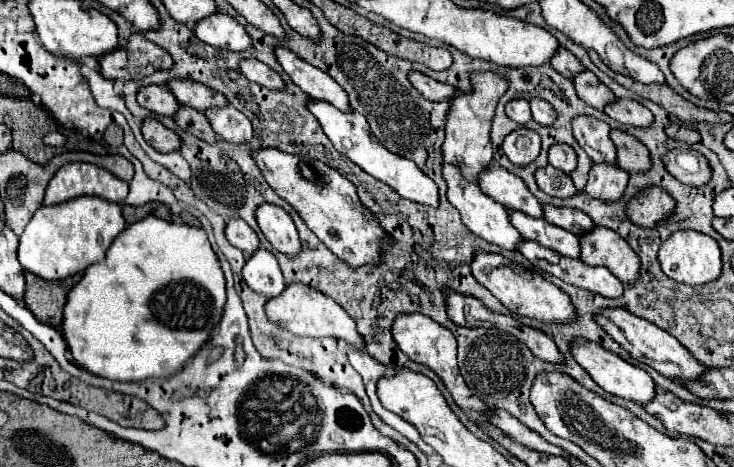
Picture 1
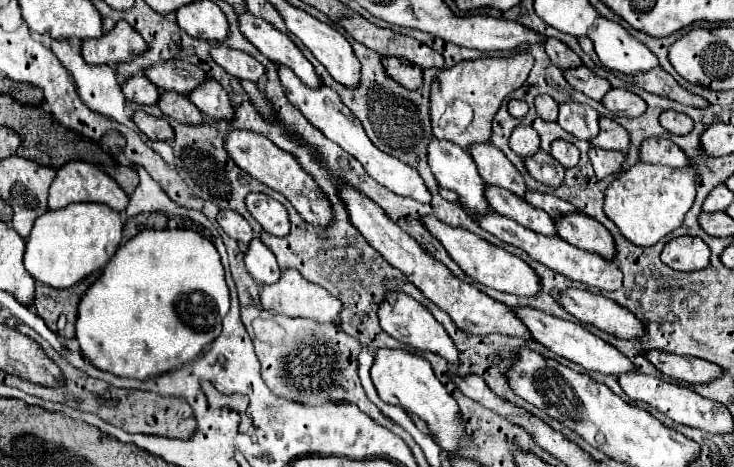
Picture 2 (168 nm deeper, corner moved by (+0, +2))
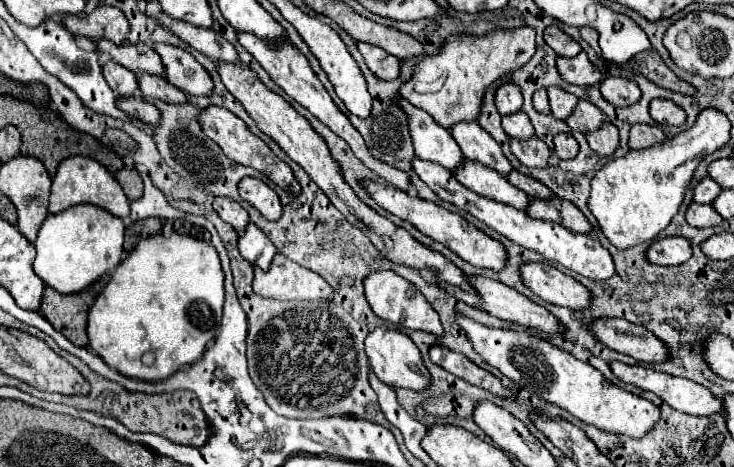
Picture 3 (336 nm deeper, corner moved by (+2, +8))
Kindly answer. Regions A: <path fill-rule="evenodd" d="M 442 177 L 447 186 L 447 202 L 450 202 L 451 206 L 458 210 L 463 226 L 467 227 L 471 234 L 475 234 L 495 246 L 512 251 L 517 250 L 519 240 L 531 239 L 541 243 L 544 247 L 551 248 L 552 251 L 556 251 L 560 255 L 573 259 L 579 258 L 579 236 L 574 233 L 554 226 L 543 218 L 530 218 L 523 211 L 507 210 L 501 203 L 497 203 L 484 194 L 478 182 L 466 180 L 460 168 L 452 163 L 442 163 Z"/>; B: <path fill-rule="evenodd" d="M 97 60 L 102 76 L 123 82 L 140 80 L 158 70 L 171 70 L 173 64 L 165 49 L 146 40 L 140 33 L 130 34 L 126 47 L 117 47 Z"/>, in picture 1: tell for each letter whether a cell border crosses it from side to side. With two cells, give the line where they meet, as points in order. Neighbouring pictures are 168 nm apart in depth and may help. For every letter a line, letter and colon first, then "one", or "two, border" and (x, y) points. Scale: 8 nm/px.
A: two, border (509, 211), (509, 222), (522, 238)
B: one

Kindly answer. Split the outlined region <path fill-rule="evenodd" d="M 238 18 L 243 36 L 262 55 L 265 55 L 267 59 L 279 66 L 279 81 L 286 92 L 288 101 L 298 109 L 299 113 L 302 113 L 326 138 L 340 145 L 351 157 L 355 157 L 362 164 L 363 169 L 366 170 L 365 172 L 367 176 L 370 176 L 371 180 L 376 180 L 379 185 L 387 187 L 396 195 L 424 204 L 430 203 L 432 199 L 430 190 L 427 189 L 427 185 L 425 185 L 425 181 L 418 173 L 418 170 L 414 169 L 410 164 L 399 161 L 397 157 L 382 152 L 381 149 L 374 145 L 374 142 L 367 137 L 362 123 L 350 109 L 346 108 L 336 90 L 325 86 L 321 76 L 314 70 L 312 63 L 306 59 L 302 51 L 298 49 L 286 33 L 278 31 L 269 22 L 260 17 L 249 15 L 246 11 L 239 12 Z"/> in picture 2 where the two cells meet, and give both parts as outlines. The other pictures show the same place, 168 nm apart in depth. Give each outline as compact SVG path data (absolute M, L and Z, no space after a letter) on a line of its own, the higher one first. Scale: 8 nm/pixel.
M246 11L239 12L238 18L243 36L267 59L278 66L288 67L305 85L312 88L325 86L312 63L306 59L286 33L278 31L269 22L249 15Z
M280 65L278 68L279 81L281 82L288 101L299 113L302 113L304 117L316 129L319 129L330 141L340 145L342 149L351 157L355 157L359 163L362 164L367 176L370 176L371 180L376 180L379 185L387 187L390 191L396 193L396 195L407 197L410 200L416 200L420 203L430 203L432 199L430 190L427 189L425 181L418 173L418 170L410 166L410 164L399 161L397 157L391 156L389 153L382 152L378 149L374 142L367 137L366 130L363 129L362 123L356 118L354 113L350 109L346 108L340 99L336 90L328 86L319 86L312 88L312 86L305 85L300 81L297 75L288 67Z

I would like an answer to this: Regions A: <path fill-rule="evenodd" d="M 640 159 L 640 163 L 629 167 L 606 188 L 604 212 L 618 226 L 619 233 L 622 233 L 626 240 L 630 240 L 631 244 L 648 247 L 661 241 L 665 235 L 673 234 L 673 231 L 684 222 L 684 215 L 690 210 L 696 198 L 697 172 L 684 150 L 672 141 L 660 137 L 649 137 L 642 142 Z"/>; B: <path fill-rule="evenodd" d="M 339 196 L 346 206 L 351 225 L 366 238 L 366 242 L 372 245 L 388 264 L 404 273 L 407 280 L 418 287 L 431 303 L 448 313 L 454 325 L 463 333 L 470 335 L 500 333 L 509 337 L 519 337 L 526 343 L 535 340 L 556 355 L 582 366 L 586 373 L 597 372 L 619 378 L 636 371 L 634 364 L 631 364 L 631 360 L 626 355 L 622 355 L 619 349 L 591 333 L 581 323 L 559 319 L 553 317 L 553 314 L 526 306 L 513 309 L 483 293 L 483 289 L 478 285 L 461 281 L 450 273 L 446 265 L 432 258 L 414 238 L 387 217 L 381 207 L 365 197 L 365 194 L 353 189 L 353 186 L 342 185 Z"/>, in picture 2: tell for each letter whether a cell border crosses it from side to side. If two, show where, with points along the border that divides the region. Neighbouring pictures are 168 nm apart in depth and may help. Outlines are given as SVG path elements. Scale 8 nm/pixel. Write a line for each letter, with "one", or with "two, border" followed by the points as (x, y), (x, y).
A: two, border (689, 161), (682, 168), (641, 162)
B: two, border (514, 309), (517, 317), (525, 325), (533, 339)

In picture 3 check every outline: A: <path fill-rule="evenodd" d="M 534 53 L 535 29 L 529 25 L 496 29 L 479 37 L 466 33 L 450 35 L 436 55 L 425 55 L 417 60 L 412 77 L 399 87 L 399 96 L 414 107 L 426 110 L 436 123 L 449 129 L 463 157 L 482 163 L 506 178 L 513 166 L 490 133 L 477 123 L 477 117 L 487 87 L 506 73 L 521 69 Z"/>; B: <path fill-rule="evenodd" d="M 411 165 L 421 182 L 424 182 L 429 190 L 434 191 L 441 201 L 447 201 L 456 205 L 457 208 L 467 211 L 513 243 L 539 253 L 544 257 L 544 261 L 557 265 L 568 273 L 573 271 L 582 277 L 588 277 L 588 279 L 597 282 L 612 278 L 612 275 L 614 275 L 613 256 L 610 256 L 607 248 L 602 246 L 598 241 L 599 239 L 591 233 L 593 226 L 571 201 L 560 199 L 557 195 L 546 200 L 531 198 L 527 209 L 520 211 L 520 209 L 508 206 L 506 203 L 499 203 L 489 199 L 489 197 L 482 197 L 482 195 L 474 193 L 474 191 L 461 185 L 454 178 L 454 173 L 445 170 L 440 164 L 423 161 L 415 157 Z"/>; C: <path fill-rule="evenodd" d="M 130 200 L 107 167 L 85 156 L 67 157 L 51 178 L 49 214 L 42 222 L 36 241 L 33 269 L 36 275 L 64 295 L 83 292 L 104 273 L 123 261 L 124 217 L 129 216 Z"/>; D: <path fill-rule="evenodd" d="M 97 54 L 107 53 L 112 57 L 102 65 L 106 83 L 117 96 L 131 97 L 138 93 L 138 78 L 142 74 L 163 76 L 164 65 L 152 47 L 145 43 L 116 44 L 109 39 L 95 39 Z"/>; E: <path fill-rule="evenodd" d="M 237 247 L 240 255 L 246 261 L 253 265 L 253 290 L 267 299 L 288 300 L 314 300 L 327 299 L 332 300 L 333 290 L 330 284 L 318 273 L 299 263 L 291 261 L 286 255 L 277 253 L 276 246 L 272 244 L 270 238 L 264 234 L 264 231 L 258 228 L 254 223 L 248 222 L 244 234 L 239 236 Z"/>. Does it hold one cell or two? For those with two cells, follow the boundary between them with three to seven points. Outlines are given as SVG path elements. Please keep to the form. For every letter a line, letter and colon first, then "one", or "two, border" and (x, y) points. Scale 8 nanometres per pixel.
A: two, border (476, 120), (455, 122), (448, 128)
B: two, border (524, 212), (535, 218), (557, 222), (573, 232), (591, 233)
C: two, border (49, 214), (57, 213), (75, 204), (89, 203), (99, 206), (121, 219)
D: two, border (111, 61), (115, 60), (121, 63), (137, 75)
E: two, border (276, 251), (271, 258), (267, 270), (262, 270), (256, 265), (253, 266)

